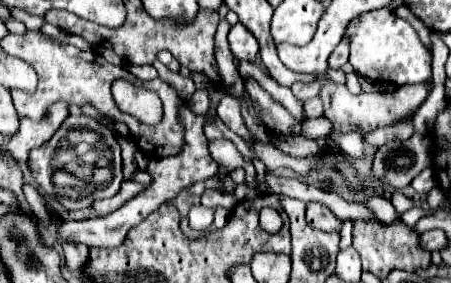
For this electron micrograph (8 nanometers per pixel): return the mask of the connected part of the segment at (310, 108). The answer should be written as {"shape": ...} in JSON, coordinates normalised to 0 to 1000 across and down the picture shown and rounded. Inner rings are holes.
{"shape":[[[707,343],[672,364],[672,413],[676,420],[685,420],[685,413],[712,413],[712,406],[716,406],[716,357]]]}

